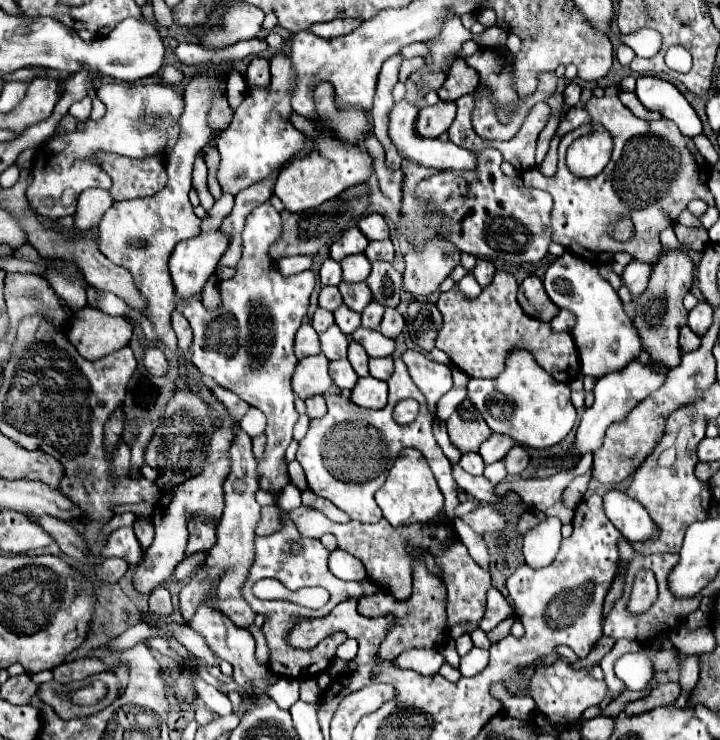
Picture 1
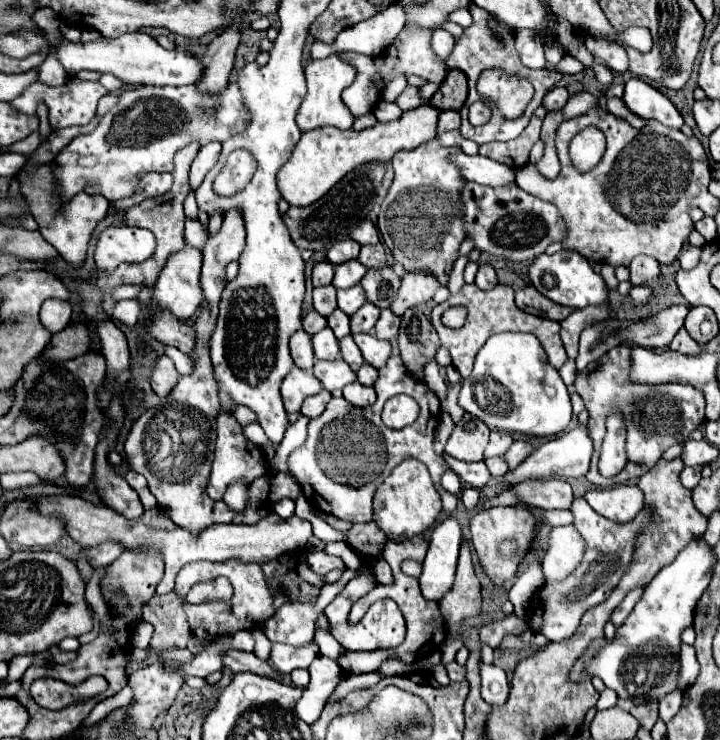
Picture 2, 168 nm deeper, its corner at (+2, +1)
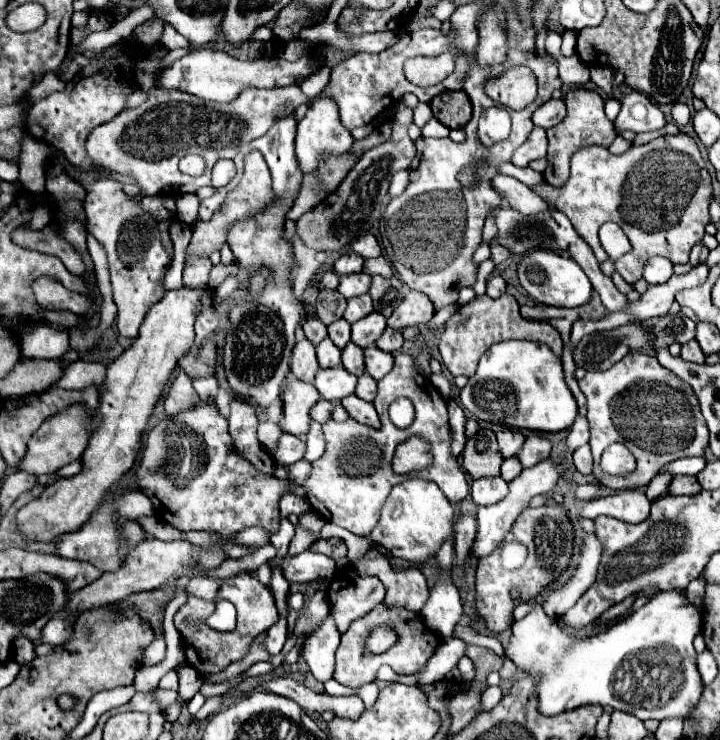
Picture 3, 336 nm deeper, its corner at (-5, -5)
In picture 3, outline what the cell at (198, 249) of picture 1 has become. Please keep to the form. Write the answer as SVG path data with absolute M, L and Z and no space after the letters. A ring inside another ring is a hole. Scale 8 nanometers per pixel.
M180 288L166 292L164 300L150 308L134 344L108 366L106 394L102 394L102 402L98 406L100 422L80 458L82 470L76 476L58 478L54 484L46 486L40 498L20 508L16 516L18 530L26 538L52 542L56 536L60 536L60 532L80 528L80 524L84 524L84 520L88 520L88 516L104 500L106 492L132 468L156 402L160 400L178 360L194 344L194 322L196 312L200 310L202 294L204 288Z

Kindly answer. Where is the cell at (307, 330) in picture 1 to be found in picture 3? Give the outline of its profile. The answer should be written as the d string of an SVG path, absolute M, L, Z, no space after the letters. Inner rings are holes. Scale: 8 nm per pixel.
M302 340L294 346L292 350L292 358L290 358L290 370L292 374L302 380L302 382L312 382L318 370L318 360L316 360L316 352L310 340Z

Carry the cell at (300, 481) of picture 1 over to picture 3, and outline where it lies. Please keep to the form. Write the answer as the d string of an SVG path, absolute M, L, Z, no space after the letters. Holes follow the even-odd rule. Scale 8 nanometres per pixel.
M198 404L196 408L178 414L176 424L184 424L188 432L196 432L196 436L200 436L200 452L204 452L204 460L198 464L196 476L190 476L188 480L184 480L184 484L176 484L176 480L168 480L168 476L160 476L160 472L152 476L152 464L164 464L162 458L168 456L168 428L156 426L148 432L144 440L142 462L136 470L136 482L140 490L152 500L156 518L180 532L210 530L220 532L228 538L250 526L262 526L270 534L278 532L278 502L282 492L292 490L296 494L302 494L302 488L292 486L288 480L260 474L248 460L234 452L234 444L228 434L228 422L214 404Z

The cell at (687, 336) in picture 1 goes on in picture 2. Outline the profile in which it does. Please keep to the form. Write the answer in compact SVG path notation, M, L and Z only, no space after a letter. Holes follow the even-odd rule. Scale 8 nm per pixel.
M681 328L681 330L675 334L675 338L673 338L673 342L669 344L669 348L675 350L675 352L681 352L681 354L699 354L699 352L701 352L701 346L687 334L685 328Z

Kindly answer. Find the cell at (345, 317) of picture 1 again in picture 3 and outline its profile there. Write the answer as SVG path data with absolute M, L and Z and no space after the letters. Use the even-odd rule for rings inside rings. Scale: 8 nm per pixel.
M340 318L336 322L332 322L328 326L328 338L338 346L338 348L344 348L348 342L350 342L350 324Z

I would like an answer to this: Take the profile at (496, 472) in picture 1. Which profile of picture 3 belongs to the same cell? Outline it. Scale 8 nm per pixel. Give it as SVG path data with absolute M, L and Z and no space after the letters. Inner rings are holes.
M514 456L514 458L506 458L504 460L504 464L502 464L502 478L506 480L506 482L510 482L510 480L514 480L520 472L522 472L524 468L522 468L522 464L520 464L520 460Z

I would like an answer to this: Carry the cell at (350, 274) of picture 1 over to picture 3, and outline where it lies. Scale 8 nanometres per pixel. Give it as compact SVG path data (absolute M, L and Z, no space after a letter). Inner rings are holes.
M358 272L358 274L342 276L342 278L340 278L338 292L340 292L344 298L354 298L354 296L366 294L368 288L370 288L370 276L364 274L364 272Z

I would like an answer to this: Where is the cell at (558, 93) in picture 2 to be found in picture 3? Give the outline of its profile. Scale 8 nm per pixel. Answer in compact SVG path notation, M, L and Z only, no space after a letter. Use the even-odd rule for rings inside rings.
M548 100L532 114L532 122L534 122L534 126L548 130L564 118L564 112L566 112L566 108L564 108L562 100Z

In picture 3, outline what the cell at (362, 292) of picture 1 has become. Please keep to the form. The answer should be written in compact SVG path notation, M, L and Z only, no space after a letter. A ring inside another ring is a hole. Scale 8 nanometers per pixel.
M368 294L358 296L358 298L350 298L346 312L344 312L344 320L348 320L350 324L354 324L356 320L368 316L372 312L372 298Z

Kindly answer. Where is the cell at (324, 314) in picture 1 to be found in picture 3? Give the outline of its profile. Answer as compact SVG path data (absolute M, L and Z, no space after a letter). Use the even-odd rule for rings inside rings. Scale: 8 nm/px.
M310 318L310 320L306 320L306 322L302 324L302 328L304 328L306 338L308 338L314 346L320 344L320 342L326 338L326 326L324 326L318 318Z

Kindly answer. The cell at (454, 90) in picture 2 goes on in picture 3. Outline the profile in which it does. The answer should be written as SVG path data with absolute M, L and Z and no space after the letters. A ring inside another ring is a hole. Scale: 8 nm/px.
M442 92L430 102L432 114L450 130L464 128L472 116L472 106L466 92Z

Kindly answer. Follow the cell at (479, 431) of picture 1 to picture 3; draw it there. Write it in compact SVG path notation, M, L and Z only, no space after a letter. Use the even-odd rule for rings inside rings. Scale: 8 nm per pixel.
M480 430L464 446L462 466L474 480L500 476L502 462L504 462L504 456L498 450L496 436L492 430Z

